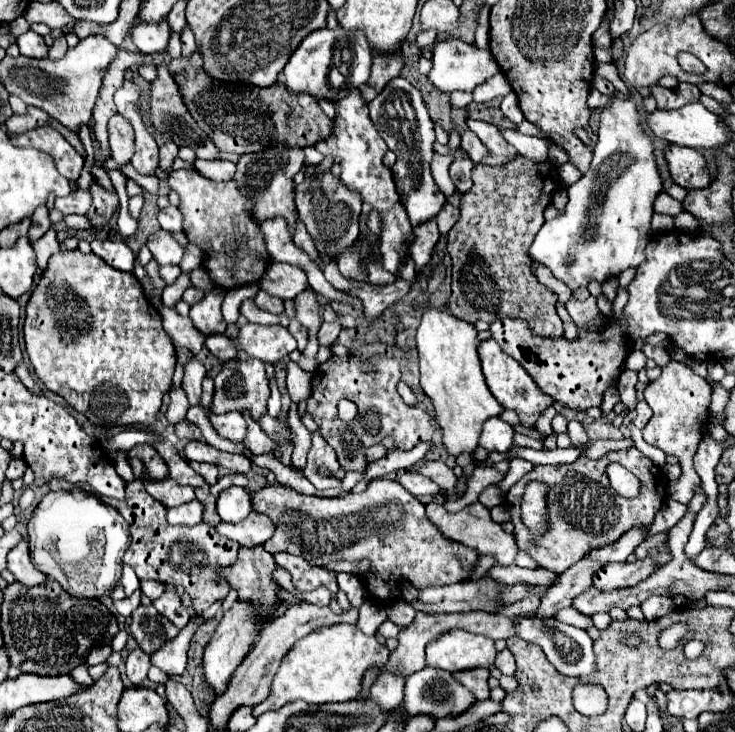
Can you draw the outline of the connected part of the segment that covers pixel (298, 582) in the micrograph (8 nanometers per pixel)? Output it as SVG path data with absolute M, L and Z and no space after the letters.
M280 552L276 557L276 563L292 575L292 583L298 591L314 591L321 586L327 586L332 598L336 597L339 590L336 573L324 567L314 567L306 563L302 557L294 557L286 552Z

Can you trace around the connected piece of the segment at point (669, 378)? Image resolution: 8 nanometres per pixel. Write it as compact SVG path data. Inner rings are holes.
M670 361L666 367L662 367L662 375L656 381L650 381L644 391L644 399L650 405L650 409L654 411L652 419L642 429L644 441L658 449L664 449L666 453L676 455L680 459L680 467L684 469L684 479L670 483L668 497L672 497L684 505L690 503L696 489L700 487L700 477L694 471L694 453L696 453L700 439L704 437L702 427L708 421L710 395L712 395L710 383L706 379L702 379L700 375L696 375L688 365L678 363L678 361Z

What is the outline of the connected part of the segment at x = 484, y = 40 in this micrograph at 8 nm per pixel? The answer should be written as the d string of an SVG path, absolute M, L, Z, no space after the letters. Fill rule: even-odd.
M481 5L480 15L478 15L478 29L476 29L476 47L478 49L489 49L490 47L490 7Z

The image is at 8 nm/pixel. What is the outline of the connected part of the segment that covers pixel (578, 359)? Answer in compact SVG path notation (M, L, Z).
M590 295L584 301L570 299L570 315L576 321L578 337L574 341L568 341L566 337L542 337L536 335L526 321L522 319L498 319L490 323L492 337L514 357L528 373L534 377L536 385L544 389L550 397L556 397L562 405L570 409L588 409L588 407L600 407L602 395L608 387L614 385L618 375L624 369L626 363L626 345L628 337L622 333L616 321L604 319L604 329L588 329L596 319L602 319L604 315L596 307L596 297Z

